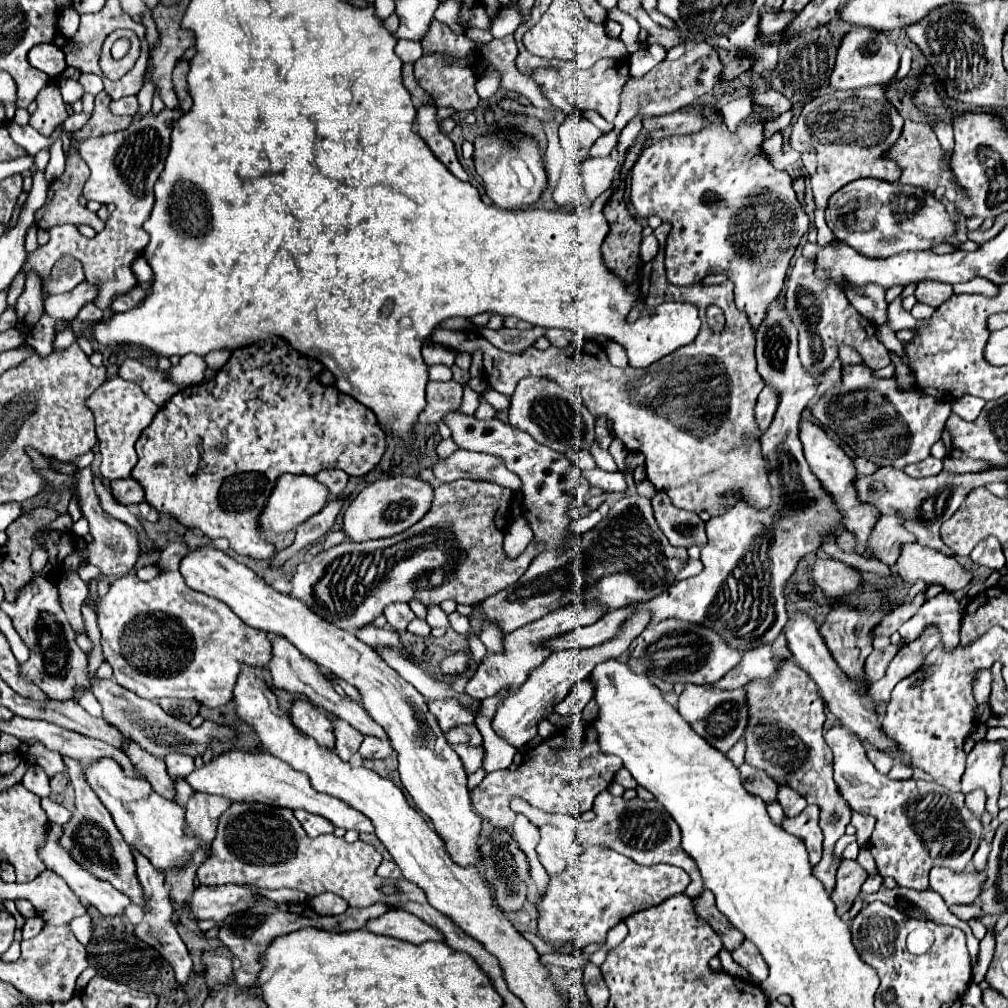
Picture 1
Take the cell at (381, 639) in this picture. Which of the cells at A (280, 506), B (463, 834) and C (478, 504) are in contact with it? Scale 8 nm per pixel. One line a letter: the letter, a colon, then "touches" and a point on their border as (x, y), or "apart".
A: apart
B: touches (362, 641)
C: touches (362, 626)

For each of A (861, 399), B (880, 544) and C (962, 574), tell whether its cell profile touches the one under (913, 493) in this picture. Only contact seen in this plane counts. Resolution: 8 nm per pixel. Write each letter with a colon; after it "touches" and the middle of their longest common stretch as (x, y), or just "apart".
A: touches (890, 465)
B: touches (903, 524)
C: touches (936, 549)

